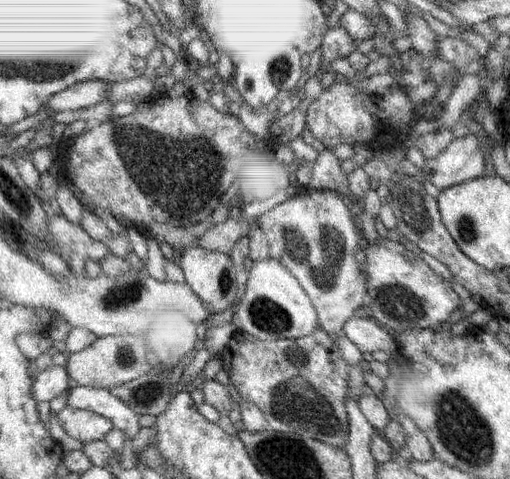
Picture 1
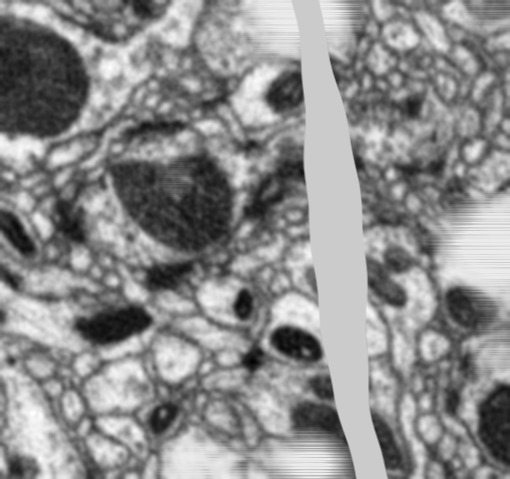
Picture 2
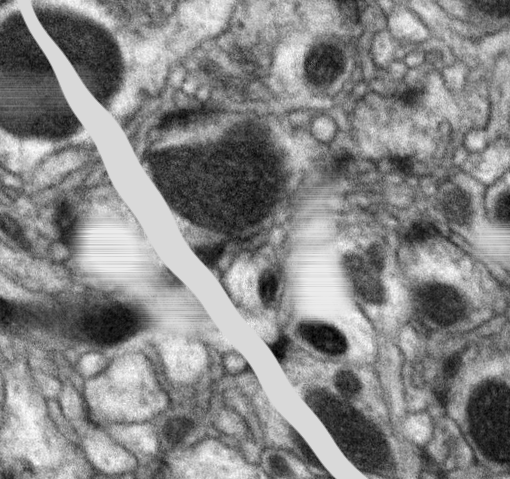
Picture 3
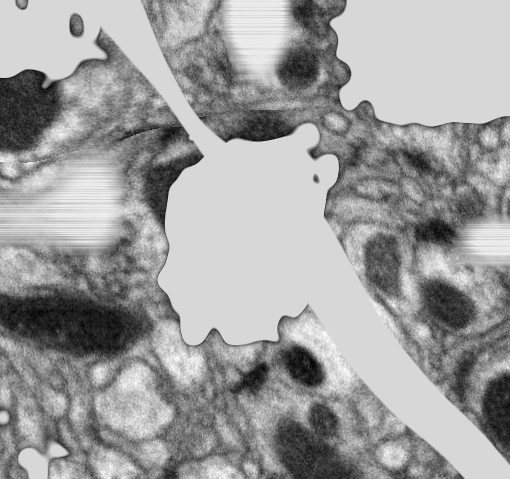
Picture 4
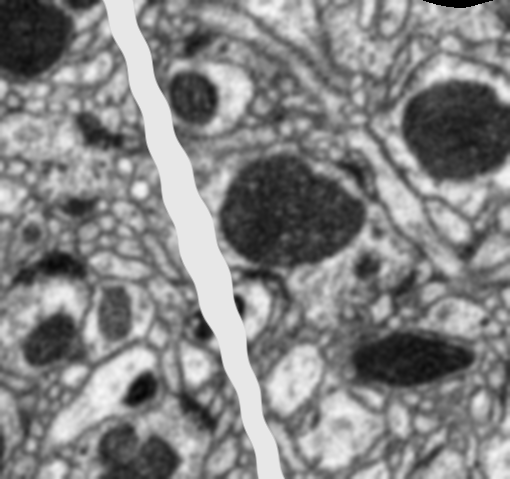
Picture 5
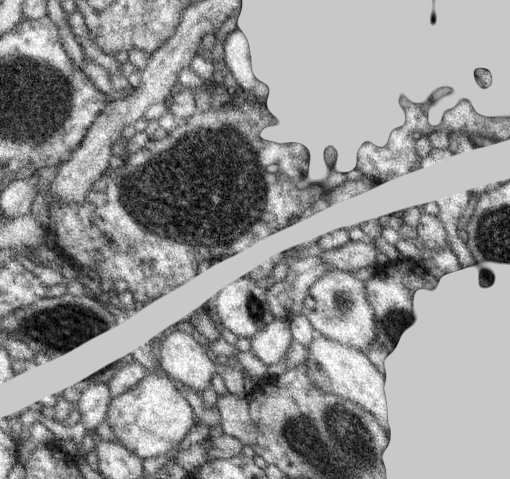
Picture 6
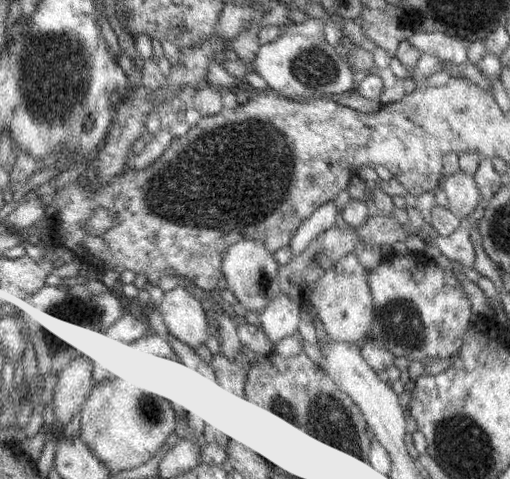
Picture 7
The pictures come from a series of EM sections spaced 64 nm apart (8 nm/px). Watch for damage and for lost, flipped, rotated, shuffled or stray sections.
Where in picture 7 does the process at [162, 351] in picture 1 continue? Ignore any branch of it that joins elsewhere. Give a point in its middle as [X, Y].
[182, 312]

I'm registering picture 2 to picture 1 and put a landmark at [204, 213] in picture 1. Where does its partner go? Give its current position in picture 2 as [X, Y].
[214, 245]

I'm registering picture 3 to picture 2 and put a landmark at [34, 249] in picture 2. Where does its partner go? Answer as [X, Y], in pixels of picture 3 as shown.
[42, 251]

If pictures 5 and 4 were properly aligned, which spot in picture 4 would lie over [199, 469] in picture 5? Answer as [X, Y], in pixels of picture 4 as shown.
[244, 437]

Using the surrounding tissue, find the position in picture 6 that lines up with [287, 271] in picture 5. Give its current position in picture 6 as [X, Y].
[193, 253]

